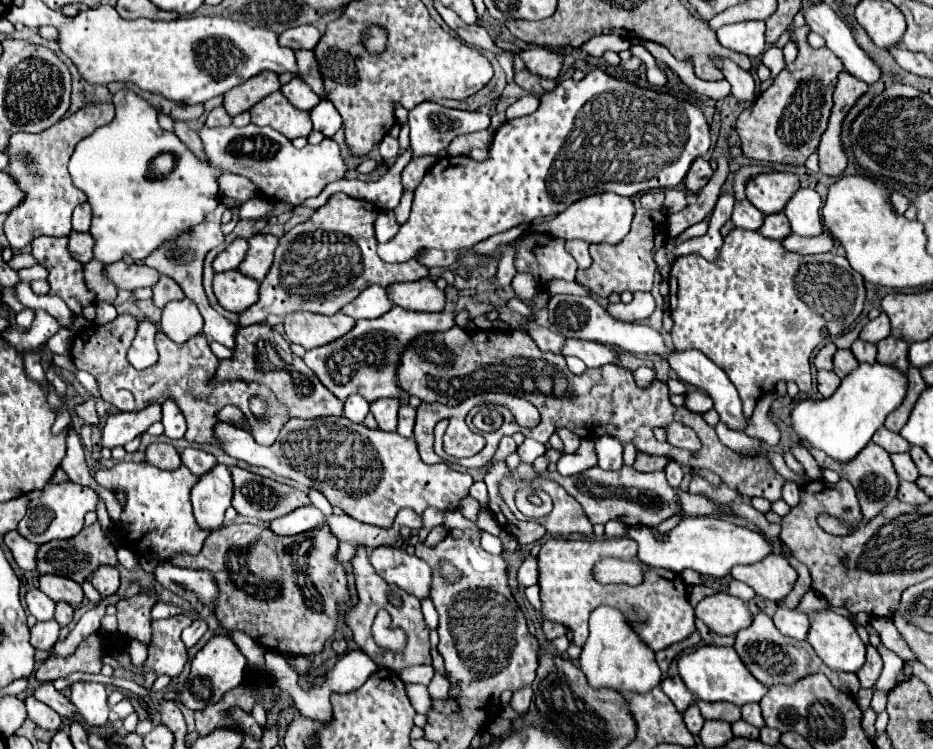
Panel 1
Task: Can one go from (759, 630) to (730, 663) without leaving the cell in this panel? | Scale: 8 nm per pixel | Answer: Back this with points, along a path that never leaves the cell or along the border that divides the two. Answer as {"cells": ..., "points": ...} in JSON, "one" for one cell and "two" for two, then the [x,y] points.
{"cells":"two","points":[[734,646],[736,653],[738,653],[744,665],[746,665],[748,671],[762,685],[769,688]]}

